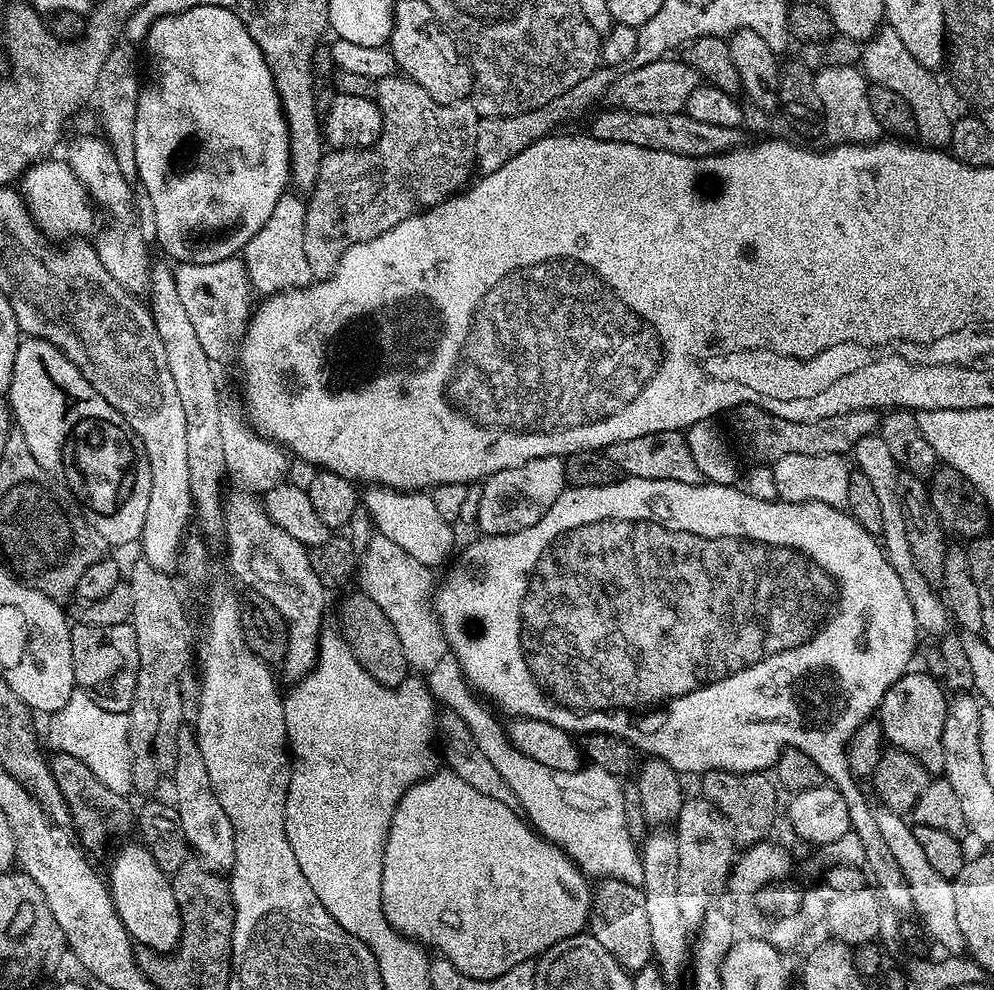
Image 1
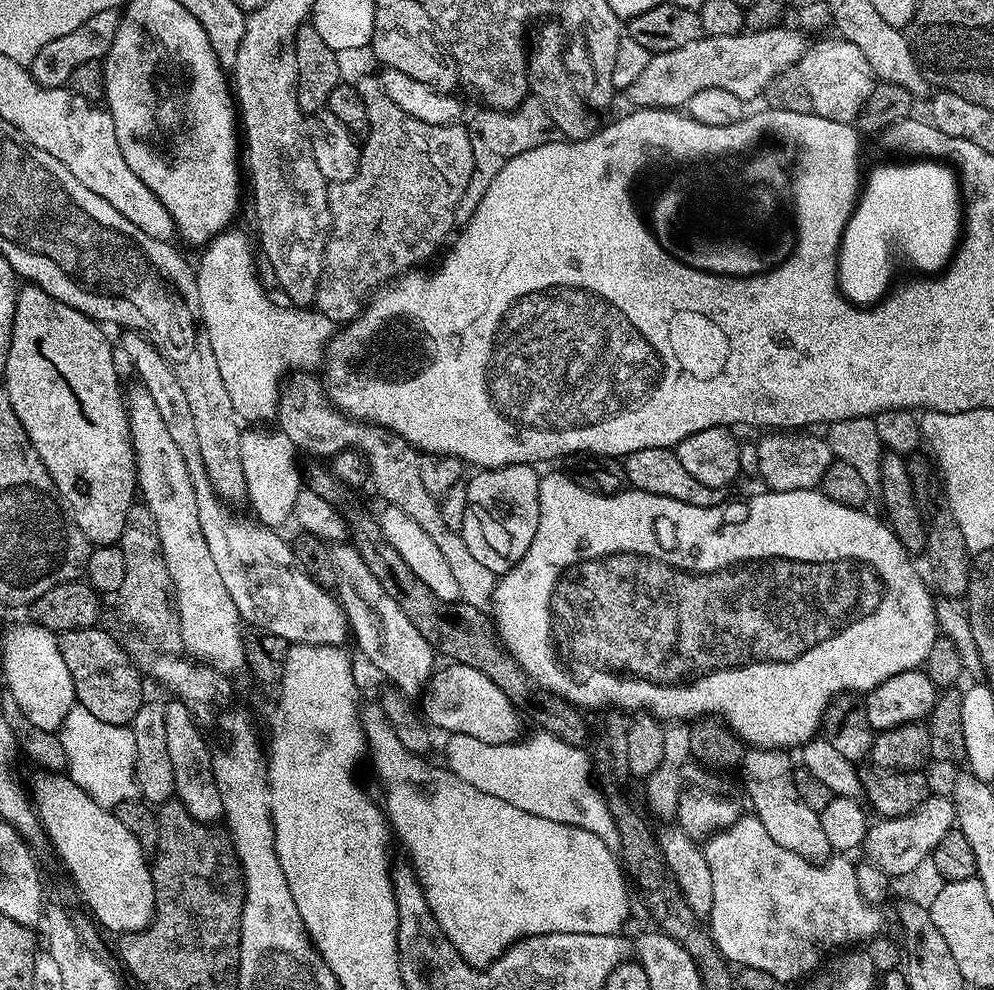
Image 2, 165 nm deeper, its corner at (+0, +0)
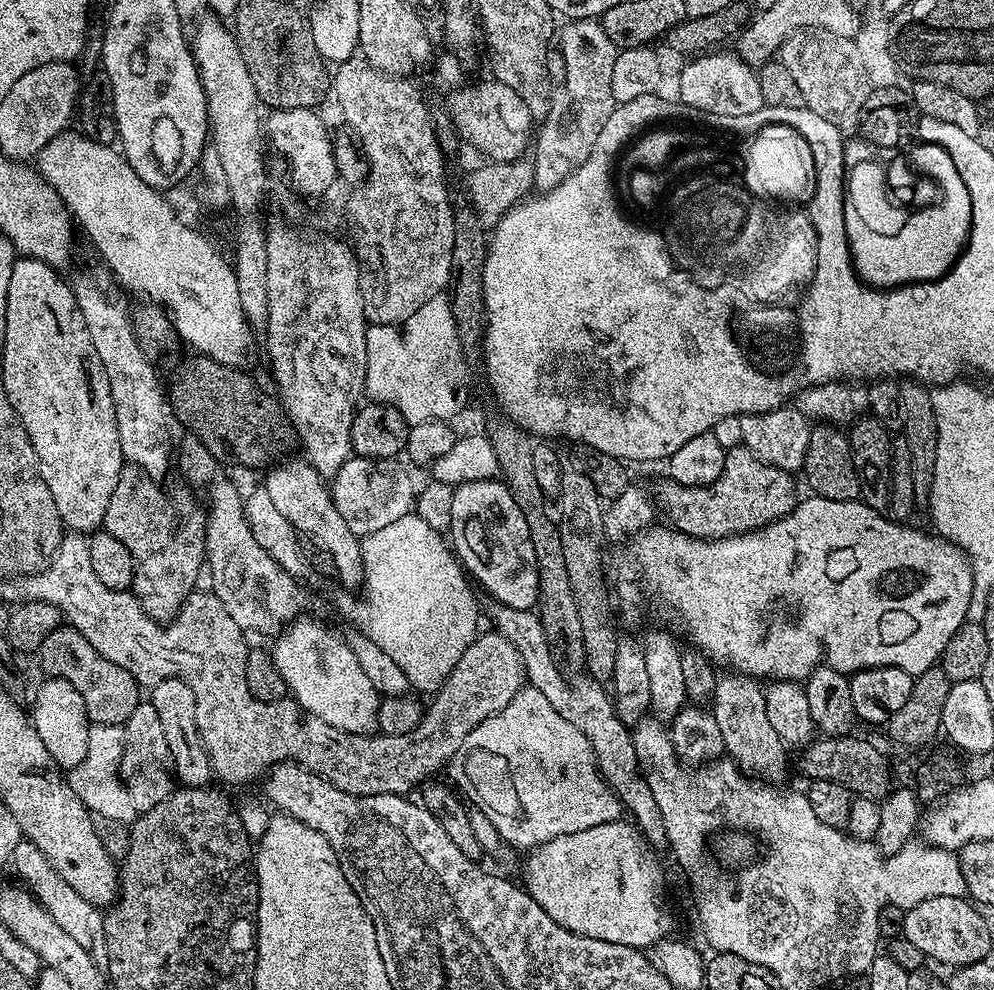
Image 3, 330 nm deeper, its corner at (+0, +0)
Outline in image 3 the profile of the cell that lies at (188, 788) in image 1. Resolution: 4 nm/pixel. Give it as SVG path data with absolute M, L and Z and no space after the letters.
M177 676L157 680L151 688L150 702L162 721L162 730L166 730L166 746L170 746L175 779L186 788L202 788L211 785L214 773L210 758L204 749L204 743L200 741L198 734L194 690L190 690L190 686L186 686L186 682L182 682Z

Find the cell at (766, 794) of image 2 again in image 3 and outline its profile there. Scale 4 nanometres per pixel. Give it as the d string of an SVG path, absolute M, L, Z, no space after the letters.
M733 671L727 675L717 679L710 701L712 717L718 722L718 730L722 730L724 751L743 772L757 780L779 785L780 779L788 772L789 749L766 714L764 688L756 685L759 683L751 676Z

